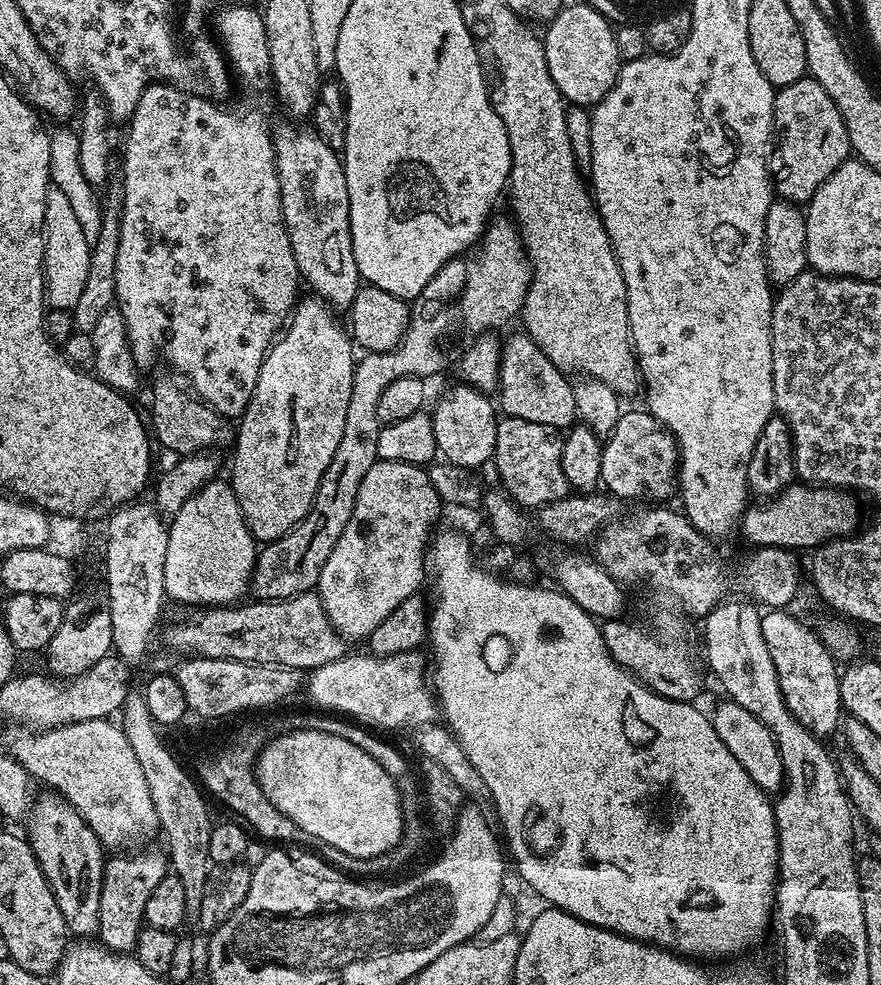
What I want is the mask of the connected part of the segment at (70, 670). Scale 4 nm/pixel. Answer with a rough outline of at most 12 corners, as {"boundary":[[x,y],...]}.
{"boundary":[[107,599],[64,604],[46,649],[56,678],[80,676],[113,651]]}

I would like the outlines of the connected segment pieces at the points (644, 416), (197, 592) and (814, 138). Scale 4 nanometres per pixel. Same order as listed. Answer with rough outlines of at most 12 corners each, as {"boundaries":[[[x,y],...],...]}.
{"boundaries":[[[647,410],[621,411],[603,441],[613,497],[664,502],[680,447]],[[227,479],[167,529],[169,601],[245,599],[258,541]],[[811,78],[779,89],[779,199],[807,205],[849,159],[846,122]]]}

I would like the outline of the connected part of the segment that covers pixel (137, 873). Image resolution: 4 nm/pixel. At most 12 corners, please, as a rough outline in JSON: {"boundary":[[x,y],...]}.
{"boundary":[[148,848],[104,865],[98,940],[135,953],[144,907],[169,875]]}

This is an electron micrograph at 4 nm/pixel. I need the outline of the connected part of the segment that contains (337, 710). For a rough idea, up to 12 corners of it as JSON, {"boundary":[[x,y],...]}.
{"boundary":[[413,650],[311,669],[317,709],[369,729],[433,723],[430,668]]}

